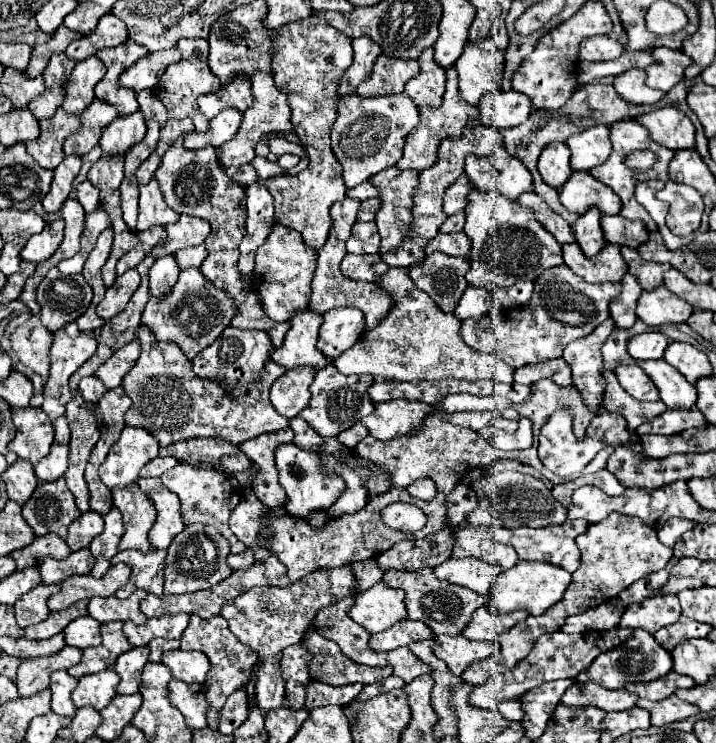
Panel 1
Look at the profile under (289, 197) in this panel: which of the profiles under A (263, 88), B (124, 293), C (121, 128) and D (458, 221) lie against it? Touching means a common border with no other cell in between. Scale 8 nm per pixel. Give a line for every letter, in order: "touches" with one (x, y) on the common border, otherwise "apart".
A: touches (286, 98)
B: apart
C: apart
D: apart

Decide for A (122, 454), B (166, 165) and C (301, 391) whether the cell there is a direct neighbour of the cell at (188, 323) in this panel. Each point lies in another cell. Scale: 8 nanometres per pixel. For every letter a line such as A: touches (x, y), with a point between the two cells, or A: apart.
A: apart
B: touches (222, 290)
C: apart

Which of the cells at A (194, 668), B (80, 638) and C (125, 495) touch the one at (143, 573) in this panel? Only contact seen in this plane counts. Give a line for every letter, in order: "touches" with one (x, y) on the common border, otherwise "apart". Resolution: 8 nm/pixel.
A: apart
B: apart
C: touches (136, 549)

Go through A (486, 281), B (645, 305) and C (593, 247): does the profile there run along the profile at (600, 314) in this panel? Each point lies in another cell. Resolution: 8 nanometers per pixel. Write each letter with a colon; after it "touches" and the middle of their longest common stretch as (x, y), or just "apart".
A: touches (547, 269)
B: apart
C: apart

